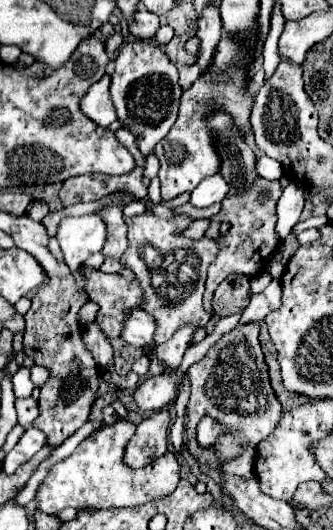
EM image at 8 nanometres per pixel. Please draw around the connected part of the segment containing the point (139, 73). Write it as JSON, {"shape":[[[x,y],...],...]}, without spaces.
{"shape":[[[151,40],[123,42],[123,46],[117,52],[111,82],[113,106],[117,110],[119,122],[127,126],[133,134],[137,134],[137,144],[143,156],[153,152],[155,144],[167,136],[169,128],[177,120],[177,108],[181,98],[181,86],[177,78],[179,74],[175,64]]]}

